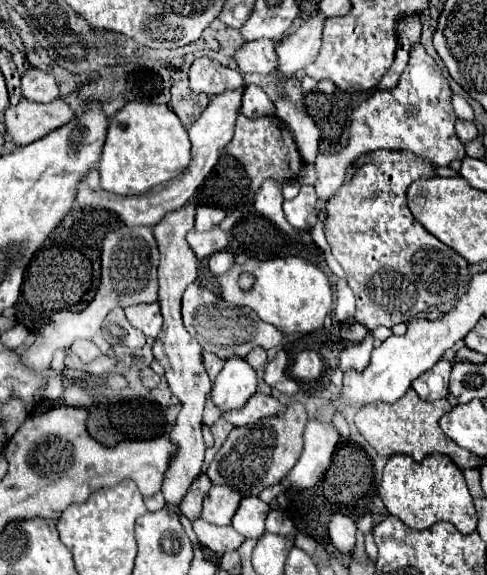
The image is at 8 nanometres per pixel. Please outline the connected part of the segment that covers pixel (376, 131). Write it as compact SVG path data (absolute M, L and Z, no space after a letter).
M413 44L409 52L409 64L401 74L399 84L391 90L371 94L353 110L349 118L349 144L337 153L317 155L315 190L321 200L327 202L341 188L351 164L369 152L407 150L415 156L431 160L433 166L449 166L449 162L465 158L465 148L455 134L457 118L451 106L451 88L443 78L441 68L421 44Z

